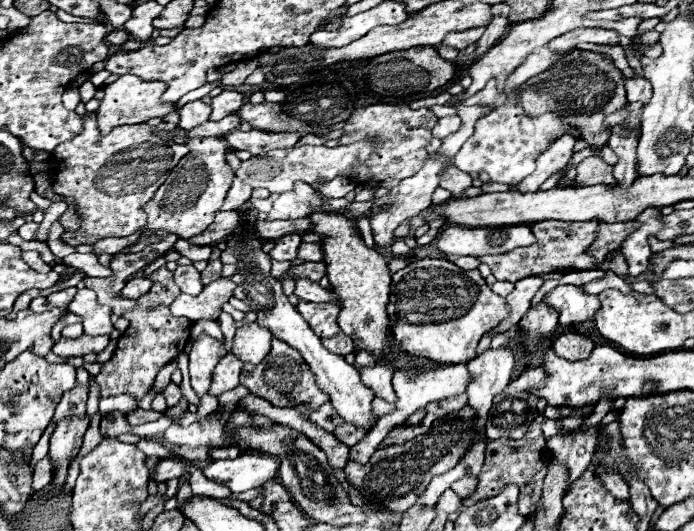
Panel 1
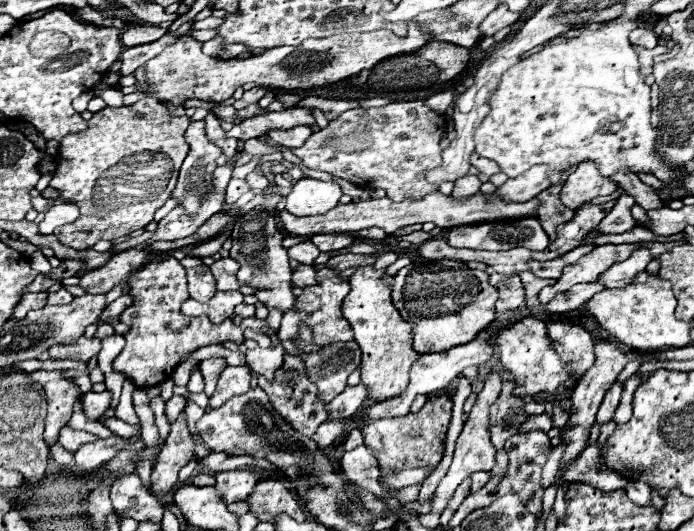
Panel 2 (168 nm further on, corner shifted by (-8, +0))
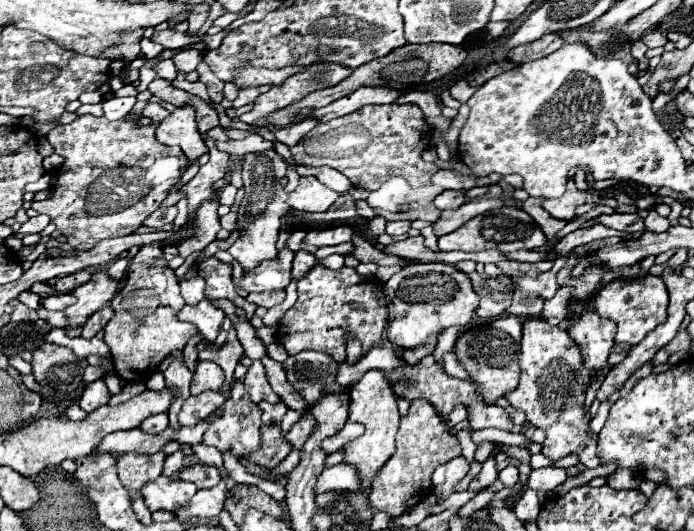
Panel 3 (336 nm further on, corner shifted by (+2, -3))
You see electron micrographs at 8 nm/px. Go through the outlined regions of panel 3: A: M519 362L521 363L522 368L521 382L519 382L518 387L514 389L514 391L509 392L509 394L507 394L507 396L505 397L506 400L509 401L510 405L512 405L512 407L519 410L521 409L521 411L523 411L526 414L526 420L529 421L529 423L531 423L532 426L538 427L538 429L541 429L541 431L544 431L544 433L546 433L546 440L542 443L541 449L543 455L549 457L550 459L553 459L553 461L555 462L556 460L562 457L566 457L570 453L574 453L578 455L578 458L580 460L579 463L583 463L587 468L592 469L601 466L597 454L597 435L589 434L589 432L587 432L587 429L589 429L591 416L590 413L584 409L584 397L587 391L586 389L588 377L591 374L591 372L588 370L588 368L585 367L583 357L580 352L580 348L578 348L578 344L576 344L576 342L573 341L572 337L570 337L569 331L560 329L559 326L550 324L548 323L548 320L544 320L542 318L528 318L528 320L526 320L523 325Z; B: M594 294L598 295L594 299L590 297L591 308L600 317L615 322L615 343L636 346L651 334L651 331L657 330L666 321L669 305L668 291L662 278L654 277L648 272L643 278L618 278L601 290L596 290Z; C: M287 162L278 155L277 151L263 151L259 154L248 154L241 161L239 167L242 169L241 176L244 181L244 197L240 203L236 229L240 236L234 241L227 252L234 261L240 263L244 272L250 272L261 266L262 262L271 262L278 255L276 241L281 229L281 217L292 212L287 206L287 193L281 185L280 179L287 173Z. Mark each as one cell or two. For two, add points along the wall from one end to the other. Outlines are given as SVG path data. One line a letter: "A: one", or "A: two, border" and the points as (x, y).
A: one
B: one
C: one

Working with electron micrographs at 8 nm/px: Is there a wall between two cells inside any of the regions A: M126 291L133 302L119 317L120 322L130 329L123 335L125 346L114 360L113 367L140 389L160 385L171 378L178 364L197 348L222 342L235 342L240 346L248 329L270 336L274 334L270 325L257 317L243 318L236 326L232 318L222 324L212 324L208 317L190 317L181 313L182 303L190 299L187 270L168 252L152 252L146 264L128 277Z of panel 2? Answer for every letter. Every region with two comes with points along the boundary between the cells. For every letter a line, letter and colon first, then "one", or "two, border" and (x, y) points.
A: one

